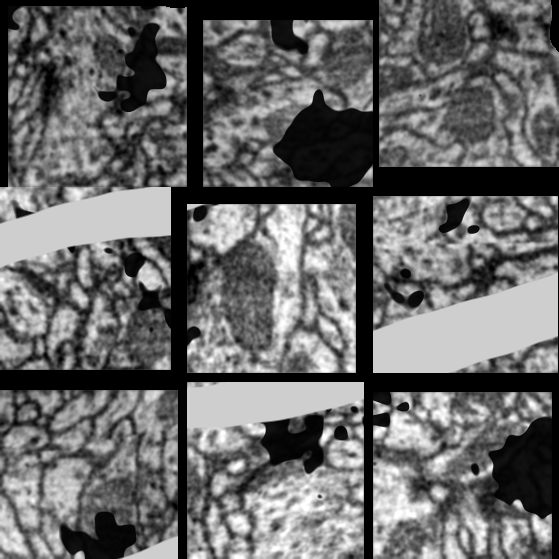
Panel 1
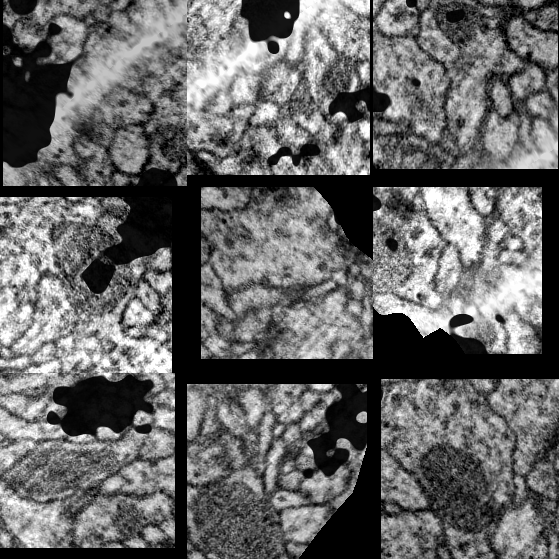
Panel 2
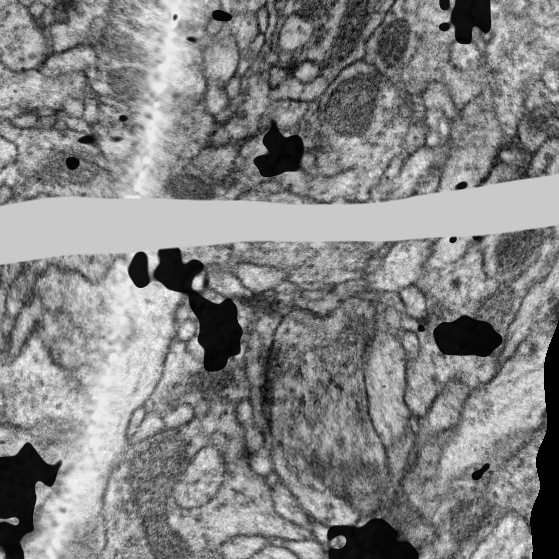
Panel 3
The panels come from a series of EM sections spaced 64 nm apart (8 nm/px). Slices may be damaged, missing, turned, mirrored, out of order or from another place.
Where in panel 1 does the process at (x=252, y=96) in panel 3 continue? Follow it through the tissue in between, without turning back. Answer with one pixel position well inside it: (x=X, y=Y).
(x=73, y=440)

